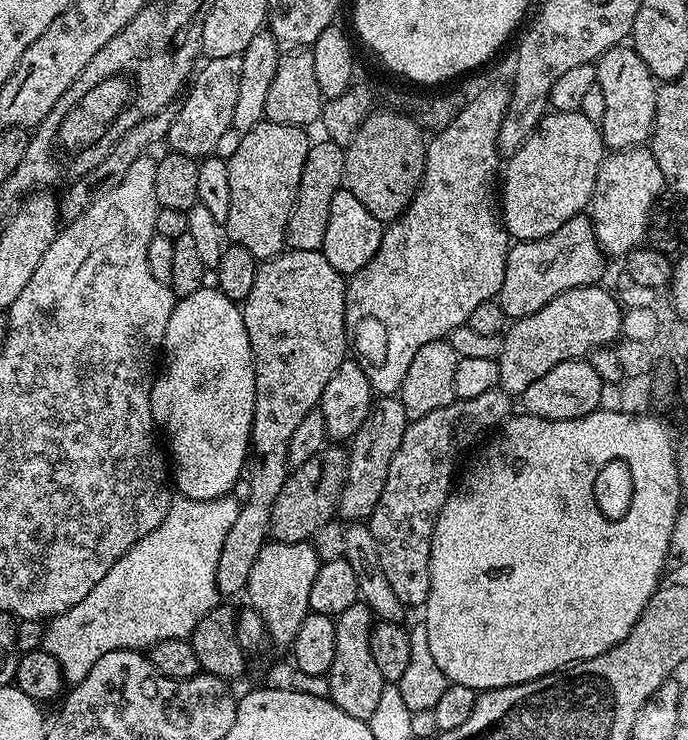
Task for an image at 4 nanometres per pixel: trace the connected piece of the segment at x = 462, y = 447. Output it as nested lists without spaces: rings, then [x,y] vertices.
[[[501,387],[486,390],[486,394],[478,394],[478,398],[456,400],[450,406],[442,406],[442,410],[411,421],[406,434],[402,434],[398,450],[394,450],[390,474],[386,474],[386,486],[382,486],[382,498],[378,498],[366,523],[374,534],[374,542],[378,542],[382,570],[386,570],[394,594],[398,594],[409,609],[419,609],[428,602],[434,526],[454,487],[456,463],[479,436],[487,437],[513,415],[512,400]]]

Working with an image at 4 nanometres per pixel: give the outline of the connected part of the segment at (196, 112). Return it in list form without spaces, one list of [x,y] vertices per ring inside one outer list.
[[[240,56],[205,59],[203,64],[191,77],[190,87],[183,97],[184,105],[176,108],[176,117],[170,126],[166,141],[171,151],[193,158],[213,155],[218,146],[218,138],[233,127],[234,105],[238,99],[238,85],[242,82],[242,58]]]

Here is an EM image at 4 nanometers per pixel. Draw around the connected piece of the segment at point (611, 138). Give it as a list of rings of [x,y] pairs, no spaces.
[[[627,43],[615,44],[610,50],[603,52],[595,65],[595,87],[600,88],[602,98],[606,98],[606,114],[602,114],[598,121],[605,145],[612,150],[647,145],[656,113],[656,77],[652,75],[646,62],[642,62],[636,49]]]

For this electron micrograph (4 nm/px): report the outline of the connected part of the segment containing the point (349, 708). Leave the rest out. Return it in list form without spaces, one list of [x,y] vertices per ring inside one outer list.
[[[357,602],[342,614],[335,617],[336,634],[334,636],[334,666],[330,666],[329,697],[350,718],[368,722],[381,701],[382,690],[386,685],[382,670],[378,670],[372,653],[372,626],[374,613],[367,604]]]

